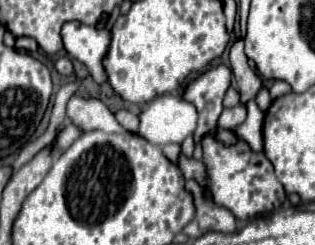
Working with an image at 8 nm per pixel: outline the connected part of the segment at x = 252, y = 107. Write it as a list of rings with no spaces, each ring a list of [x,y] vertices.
[[[248,101],[248,117],[242,125],[238,125],[234,131],[238,133],[238,137],[242,137],[248,147],[254,153],[262,151],[262,123],[264,123],[264,113],[260,113],[258,105],[254,101]]]

